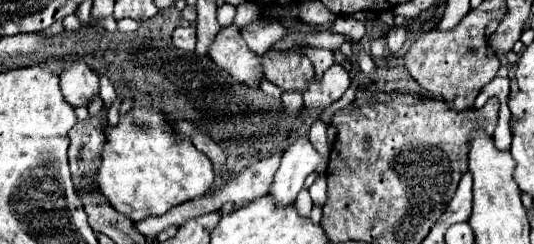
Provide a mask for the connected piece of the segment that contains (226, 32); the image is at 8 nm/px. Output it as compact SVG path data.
M238 25L220 29L208 49L208 55L216 65L224 67L236 81L246 83L250 87L258 87L258 79L262 75L262 57L254 55L246 47Z

